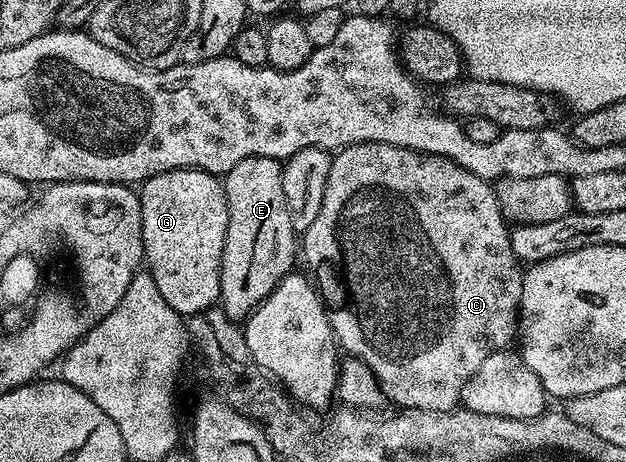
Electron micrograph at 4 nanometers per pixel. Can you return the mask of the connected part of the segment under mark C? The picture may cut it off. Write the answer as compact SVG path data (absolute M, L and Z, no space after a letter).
M358 143L339 150L332 158L330 179L326 179L322 211L318 211L318 219L314 219L314 223L310 223L302 235L302 261L316 269L314 284L324 308L328 310L328 322L332 324L339 348L343 352L345 349L345 354L371 365L376 380L389 398L412 397L411 404L426 411L457 408L470 375L474 375L474 371L486 363L491 353L507 350L511 346L508 344L511 341L513 344L517 336L525 270L514 255L509 222L502 215L495 188L478 175L466 171L466 167L458 167L458 163L445 157L394 147L390 143Z

